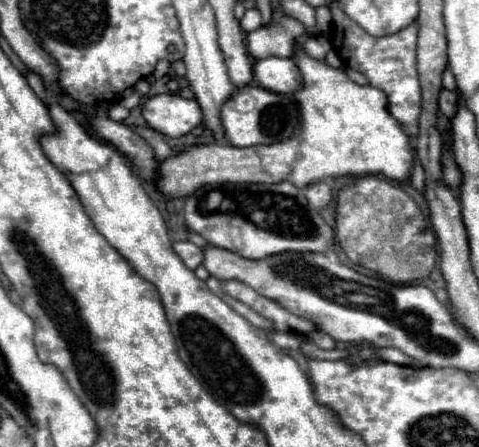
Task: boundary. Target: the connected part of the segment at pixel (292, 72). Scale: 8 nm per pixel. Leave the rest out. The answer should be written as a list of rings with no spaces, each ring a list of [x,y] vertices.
[[[267,57],[255,63],[253,75],[261,87],[273,93],[293,93],[301,85],[299,69],[293,59]]]

